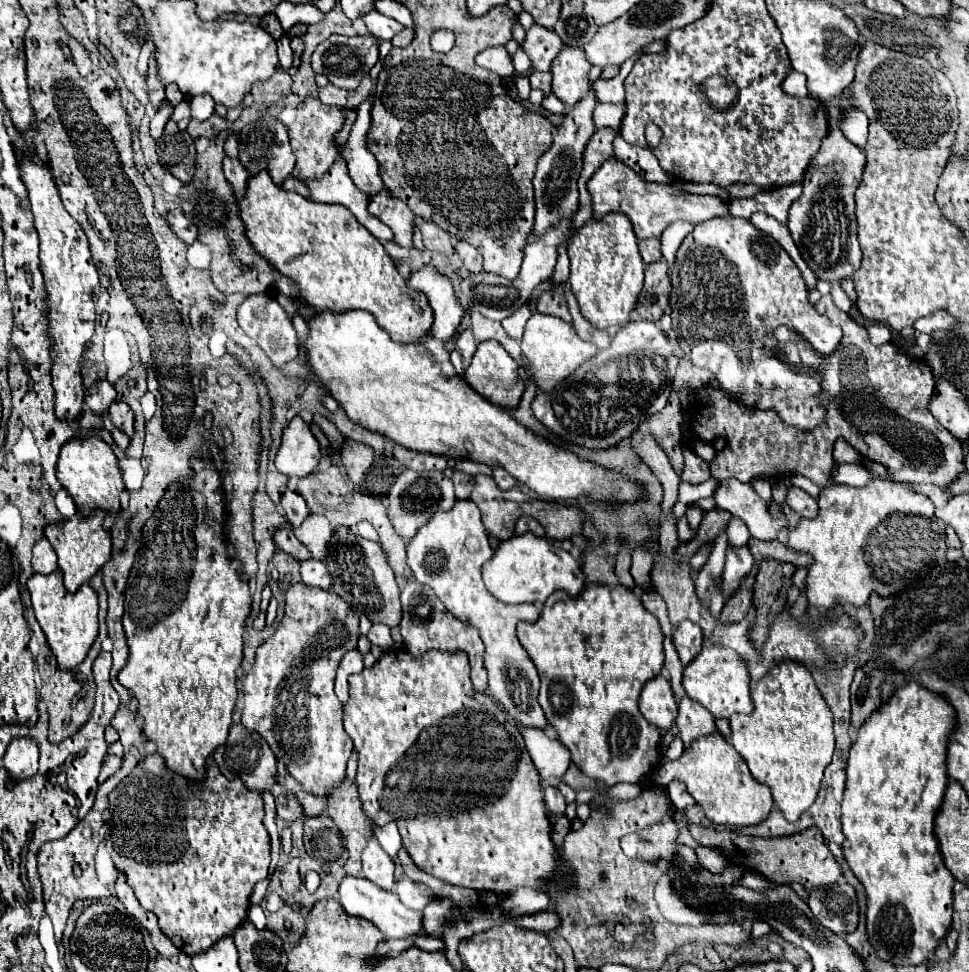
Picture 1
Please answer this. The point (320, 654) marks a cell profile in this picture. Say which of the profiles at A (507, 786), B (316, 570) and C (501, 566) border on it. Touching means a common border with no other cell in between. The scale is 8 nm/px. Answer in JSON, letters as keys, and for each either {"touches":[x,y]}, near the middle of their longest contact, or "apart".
{"A":{"touches":[346,730]},"B":{"touches":[315,586]},"C":"apart"}

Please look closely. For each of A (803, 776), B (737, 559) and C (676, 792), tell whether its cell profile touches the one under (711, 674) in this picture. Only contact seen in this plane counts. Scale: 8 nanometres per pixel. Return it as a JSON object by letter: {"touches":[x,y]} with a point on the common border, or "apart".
{"A":{"touches":[752,703]},"B":"apart","C":"apart"}

